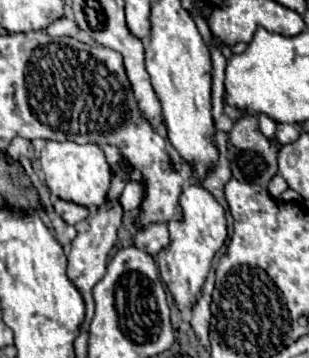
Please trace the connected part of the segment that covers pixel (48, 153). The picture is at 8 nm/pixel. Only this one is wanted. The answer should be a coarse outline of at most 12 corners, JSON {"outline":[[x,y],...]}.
{"outline":[[46,142],[40,168],[62,200],[100,206],[110,164],[98,144]]}

